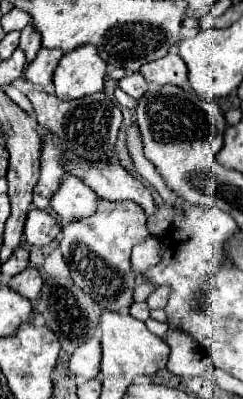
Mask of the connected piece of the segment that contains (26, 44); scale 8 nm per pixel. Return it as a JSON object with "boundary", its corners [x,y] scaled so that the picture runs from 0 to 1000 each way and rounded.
{"boundary":[[[115,60],[115,65],[91,75],[91,90],[82,90],[82,120],[107,130],[115,155],[140,150],[148,130],[165,125],[165,80],[148,80],[132,60]]]}

